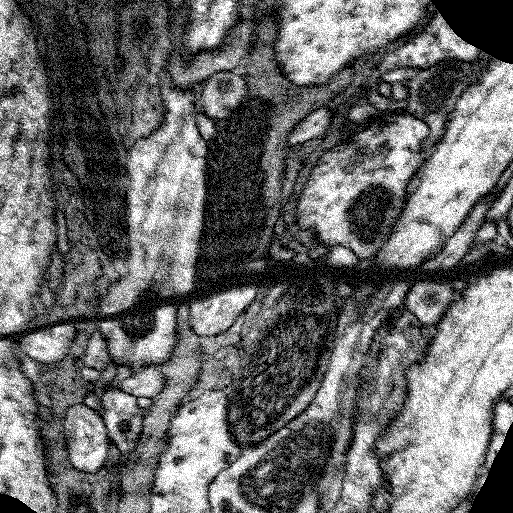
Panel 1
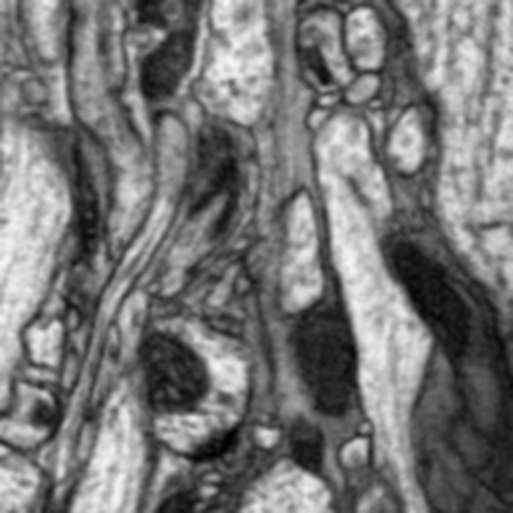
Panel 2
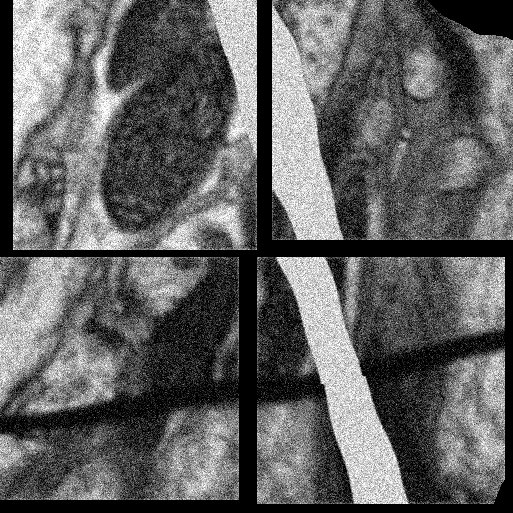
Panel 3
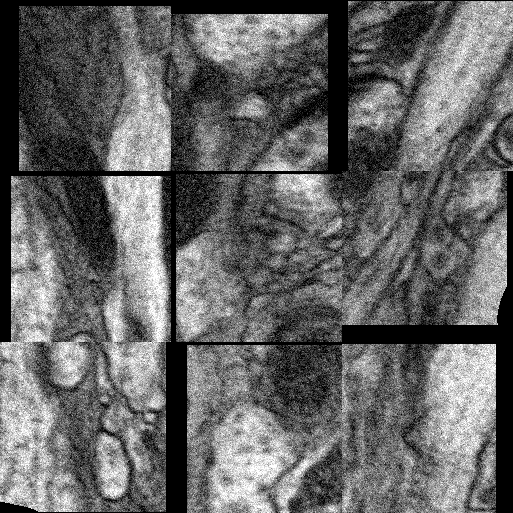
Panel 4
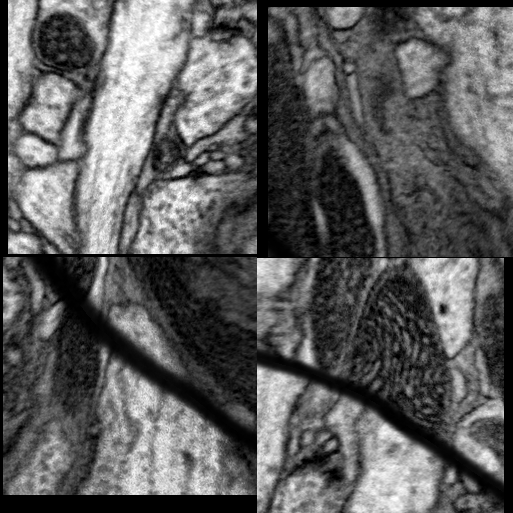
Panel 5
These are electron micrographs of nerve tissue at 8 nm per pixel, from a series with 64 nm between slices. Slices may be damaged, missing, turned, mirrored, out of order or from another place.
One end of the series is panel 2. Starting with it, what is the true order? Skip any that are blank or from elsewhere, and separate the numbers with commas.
2, 4, 1, 3, 5

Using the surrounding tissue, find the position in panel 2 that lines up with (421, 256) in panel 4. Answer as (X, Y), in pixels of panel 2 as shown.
(96, 280)

